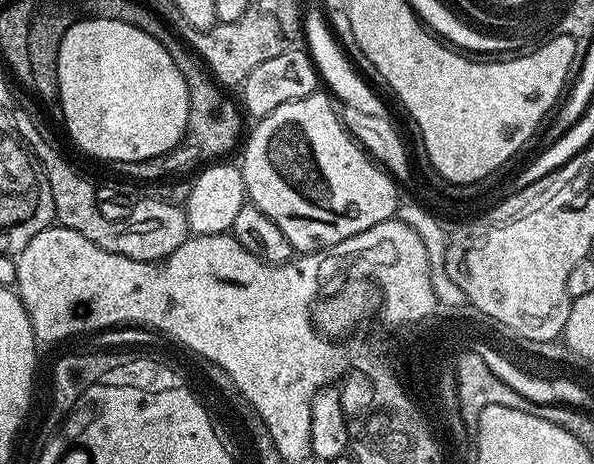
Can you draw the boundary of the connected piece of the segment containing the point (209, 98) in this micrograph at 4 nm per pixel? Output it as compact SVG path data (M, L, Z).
M193 56L188 60L188 65L176 65L178 71L182 71L182 79L186 79L186 87L188 88L188 122L184 128L184 137L180 140L176 148L170 150L168 154L172 157L172 165L180 165L180 161L194 161L198 164L212 163L217 159L224 159L232 148L239 146L242 141L242 133L240 137L240 117L241 110L227 97L225 90L205 70L202 68L201 62Z

